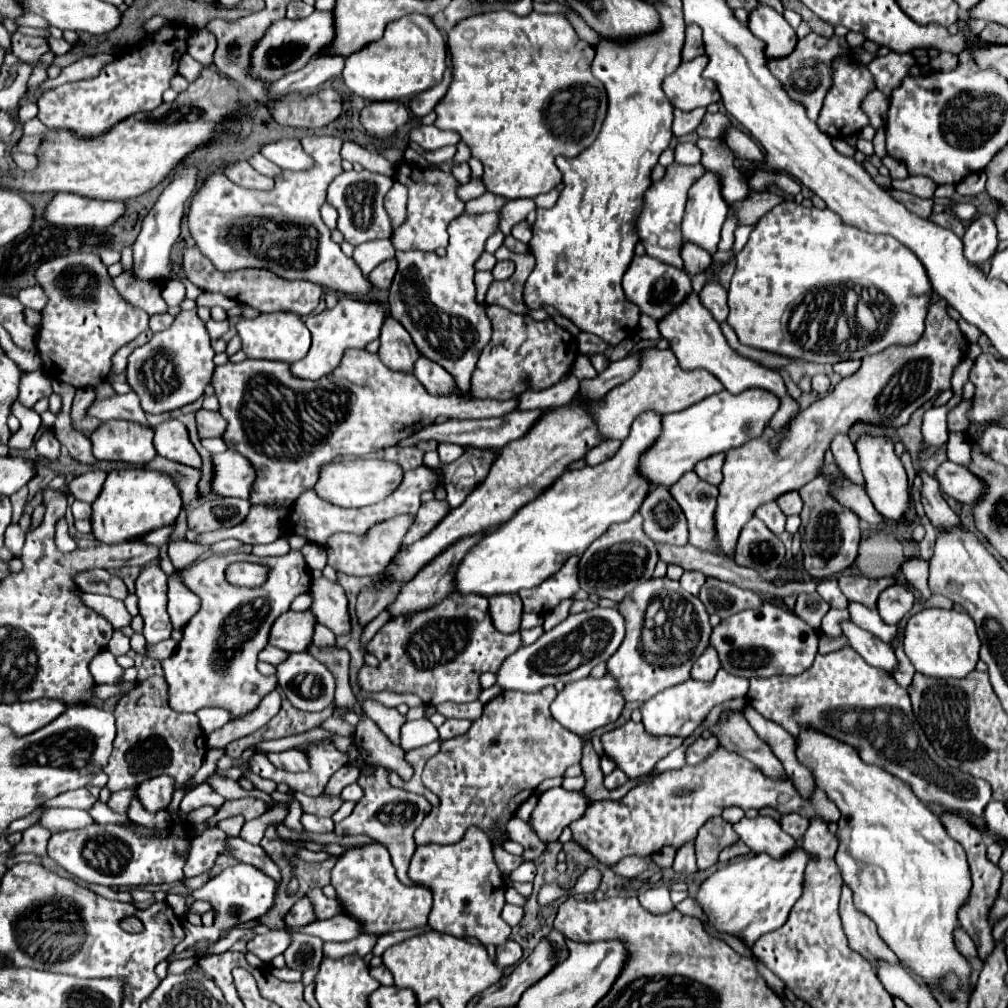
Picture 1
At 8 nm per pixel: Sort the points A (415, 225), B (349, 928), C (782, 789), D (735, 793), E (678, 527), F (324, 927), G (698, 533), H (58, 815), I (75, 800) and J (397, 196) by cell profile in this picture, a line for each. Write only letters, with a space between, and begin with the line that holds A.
A
B F
C D
E
G
H
I
J

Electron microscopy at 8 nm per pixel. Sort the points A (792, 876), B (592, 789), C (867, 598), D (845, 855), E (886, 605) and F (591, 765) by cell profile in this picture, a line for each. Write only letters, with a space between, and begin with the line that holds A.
A
B F
C
D
E

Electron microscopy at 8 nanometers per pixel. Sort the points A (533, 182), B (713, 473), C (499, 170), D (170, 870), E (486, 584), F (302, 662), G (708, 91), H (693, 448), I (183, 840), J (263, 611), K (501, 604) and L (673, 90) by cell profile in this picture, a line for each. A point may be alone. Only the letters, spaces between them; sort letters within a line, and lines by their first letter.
A C
B
D I
E
F
G L
H
J
K

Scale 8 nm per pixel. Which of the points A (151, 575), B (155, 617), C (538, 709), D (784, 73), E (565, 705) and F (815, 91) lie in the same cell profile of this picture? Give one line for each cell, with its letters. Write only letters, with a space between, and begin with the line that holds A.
A B
C
D F
E

